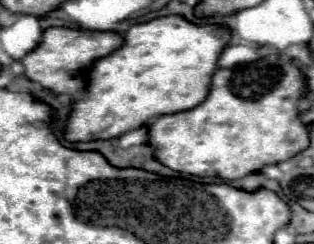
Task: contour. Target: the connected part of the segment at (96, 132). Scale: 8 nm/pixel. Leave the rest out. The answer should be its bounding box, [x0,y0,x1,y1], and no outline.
[66,16,230,140]

